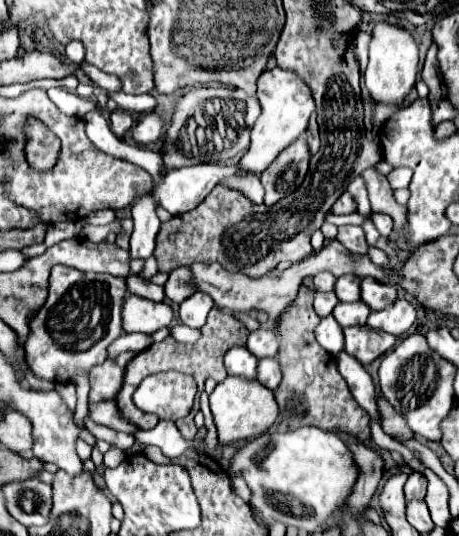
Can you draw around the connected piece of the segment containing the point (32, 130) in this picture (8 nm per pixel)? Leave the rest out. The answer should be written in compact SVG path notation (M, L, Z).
M27 117L25 121L25 157L27 163L35 171L47 171L55 167L55 161L59 157L59 139L35 117Z

